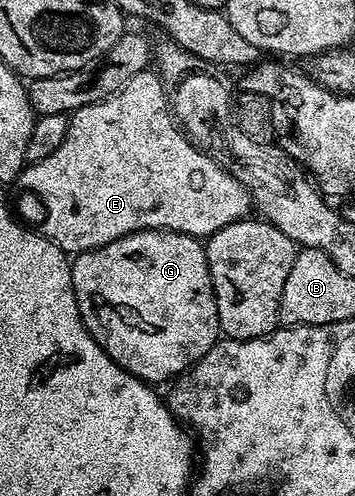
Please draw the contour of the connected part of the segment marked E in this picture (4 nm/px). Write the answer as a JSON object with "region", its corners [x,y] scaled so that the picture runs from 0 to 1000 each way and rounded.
{"region":[[[442,143],[383,149],[352,177],[301,202],[194,228],[192,240],[197,252],[180,286],[135,319],[76,331],[45,365],[48,377],[107,395],[130,425],[115,466],[175,508],[256,508],[341,476],[442,460],[577,480],[707,433],[710,405],[696,379],[507,264],[473,208],[473,177]]]}

